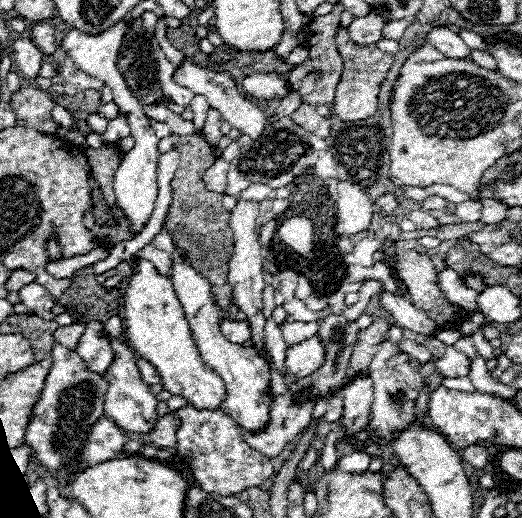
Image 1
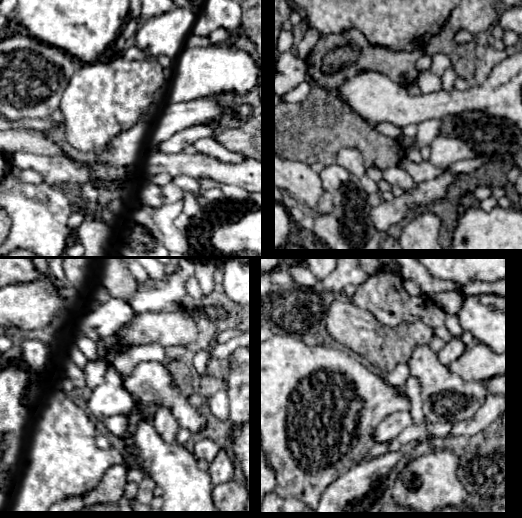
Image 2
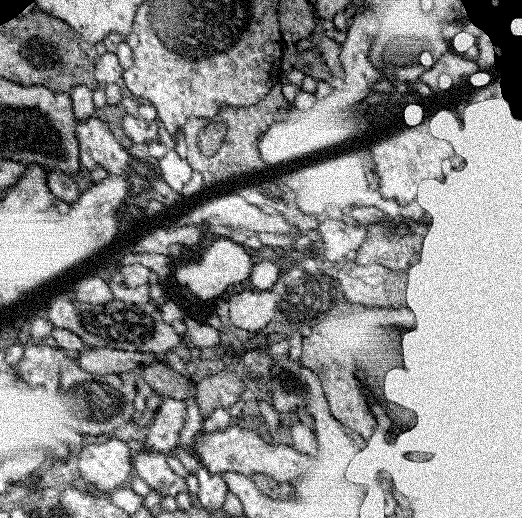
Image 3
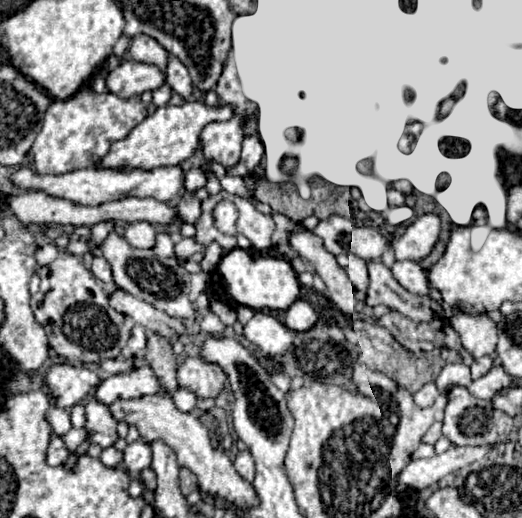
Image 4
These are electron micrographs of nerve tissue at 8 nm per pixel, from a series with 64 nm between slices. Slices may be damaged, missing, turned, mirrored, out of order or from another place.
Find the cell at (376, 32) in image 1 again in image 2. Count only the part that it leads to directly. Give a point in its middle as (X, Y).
(446, 398)

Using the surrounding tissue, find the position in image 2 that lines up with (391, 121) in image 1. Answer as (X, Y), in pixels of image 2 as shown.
(320, 353)

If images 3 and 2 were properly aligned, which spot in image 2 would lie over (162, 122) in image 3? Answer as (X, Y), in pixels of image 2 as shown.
(300, 27)

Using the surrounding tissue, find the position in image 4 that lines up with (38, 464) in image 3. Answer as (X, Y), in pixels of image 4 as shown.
(8, 348)

